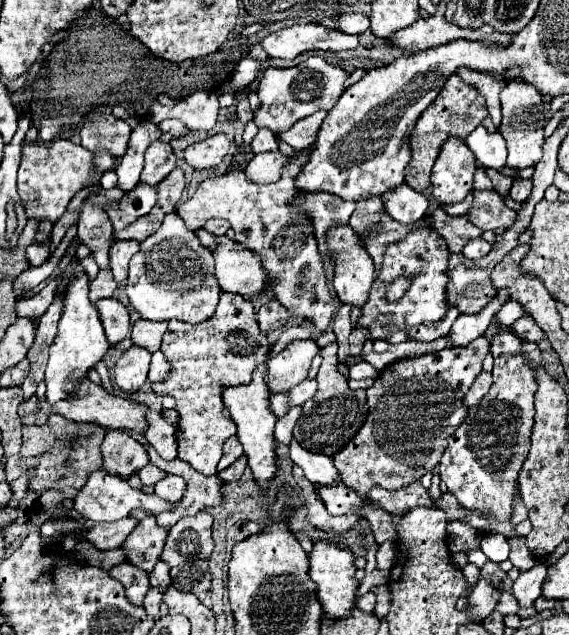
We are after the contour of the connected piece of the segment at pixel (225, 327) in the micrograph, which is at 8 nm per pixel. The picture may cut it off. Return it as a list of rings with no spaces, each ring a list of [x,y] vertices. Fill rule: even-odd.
[[[221,292],[215,314],[205,322],[187,324],[171,320],[161,350],[171,362],[171,374],[165,382],[153,384],[153,390],[157,394],[171,394],[177,400],[177,458],[189,462],[197,472],[211,476],[221,460],[223,442],[237,433],[235,422],[223,416],[221,388],[247,384],[257,364],[269,354],[269,342],[259,330],[253,302],[233,292]]]

